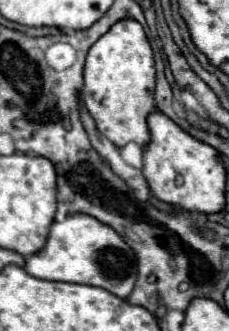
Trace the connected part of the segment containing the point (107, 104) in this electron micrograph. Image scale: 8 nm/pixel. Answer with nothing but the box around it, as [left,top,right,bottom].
[82,19,156,147]

